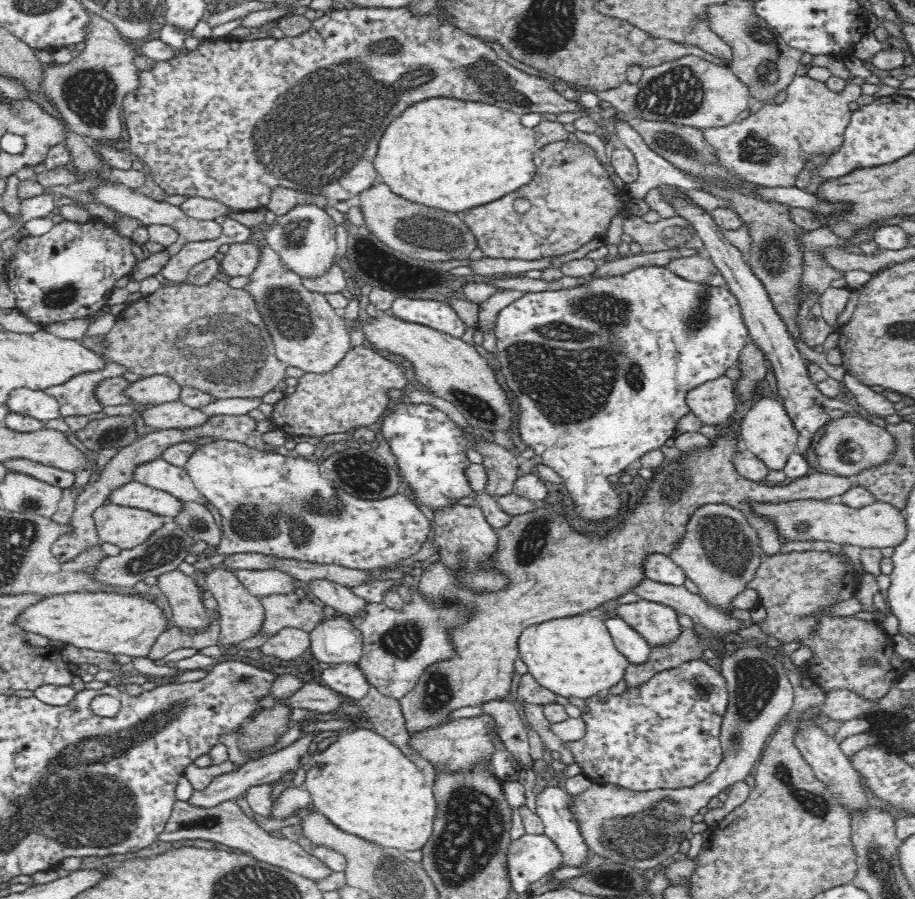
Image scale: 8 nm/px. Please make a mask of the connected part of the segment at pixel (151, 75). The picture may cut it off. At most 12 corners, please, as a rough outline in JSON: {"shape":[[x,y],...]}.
{"shape":[[320,14],[138,72],[129,152],[231,213],[359,203],[429,98],[584,110],[435,16]]}

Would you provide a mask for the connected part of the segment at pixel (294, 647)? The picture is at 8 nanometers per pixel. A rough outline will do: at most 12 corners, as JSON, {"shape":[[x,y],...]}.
{"shape":[[293,627],[261,648],[284,661],[311,649],[310,634]]}

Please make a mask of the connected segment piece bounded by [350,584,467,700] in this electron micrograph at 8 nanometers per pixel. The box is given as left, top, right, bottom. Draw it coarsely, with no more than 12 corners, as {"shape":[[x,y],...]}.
{"shape":[[410,584],[402,612],[370,603],[350,618],[358,666],[398,700],[454,654],[447,630],[467,617]]}

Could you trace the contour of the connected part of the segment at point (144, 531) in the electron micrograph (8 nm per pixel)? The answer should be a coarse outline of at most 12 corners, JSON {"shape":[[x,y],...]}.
{"shape":[[115,504],[93,515],[102,542],[144,544],[165,516]]}

